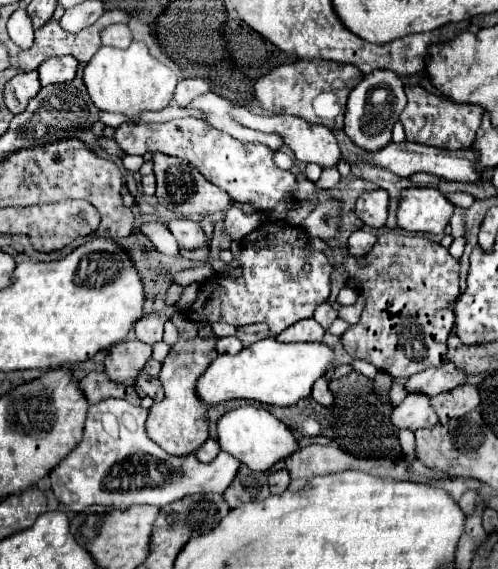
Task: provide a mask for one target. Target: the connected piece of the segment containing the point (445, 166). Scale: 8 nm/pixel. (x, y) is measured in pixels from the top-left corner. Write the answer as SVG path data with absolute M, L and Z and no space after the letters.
M406 141L406 143L390 143L386 149L380 149L378 153L366 153L366 159L374 161L378 167L384 167L400 177L410 177L414 173L432 173L448 181L468 181L468 183L474 183L480 177L480 173L474 169L474 151L470 149L446 151Z

